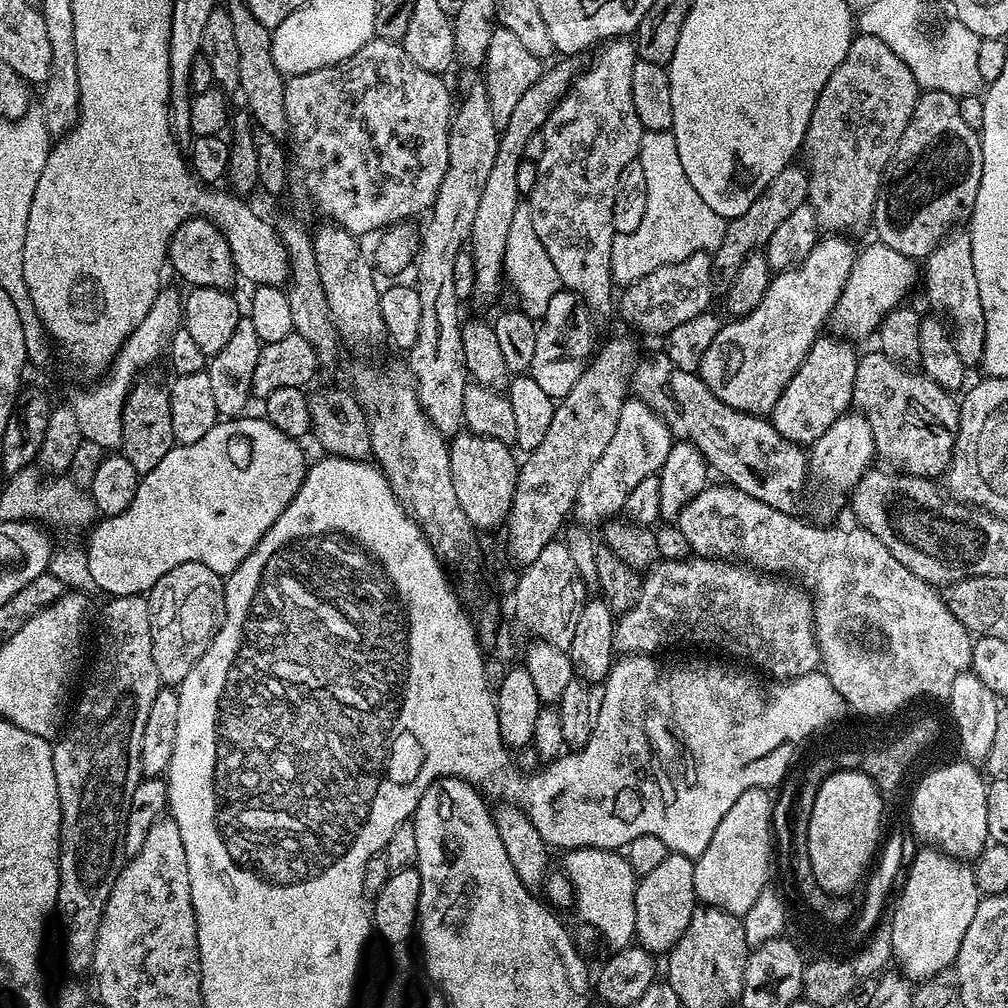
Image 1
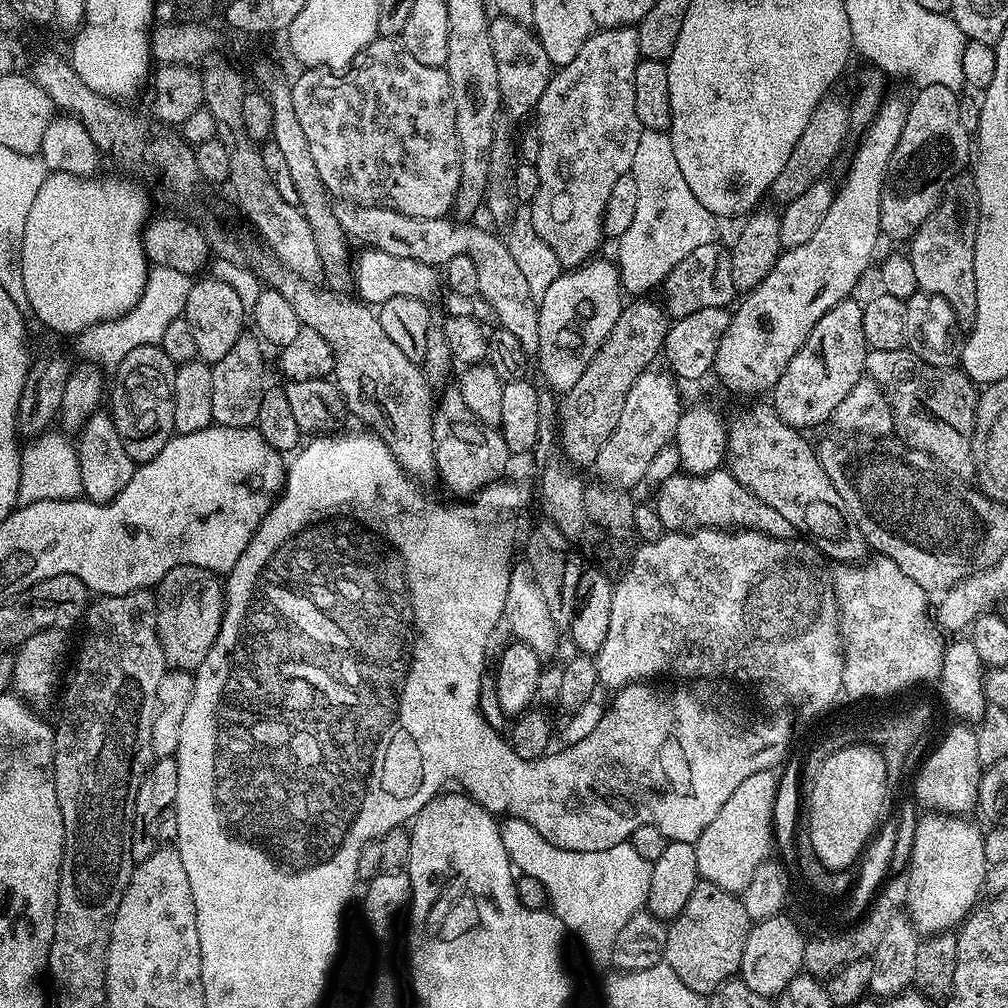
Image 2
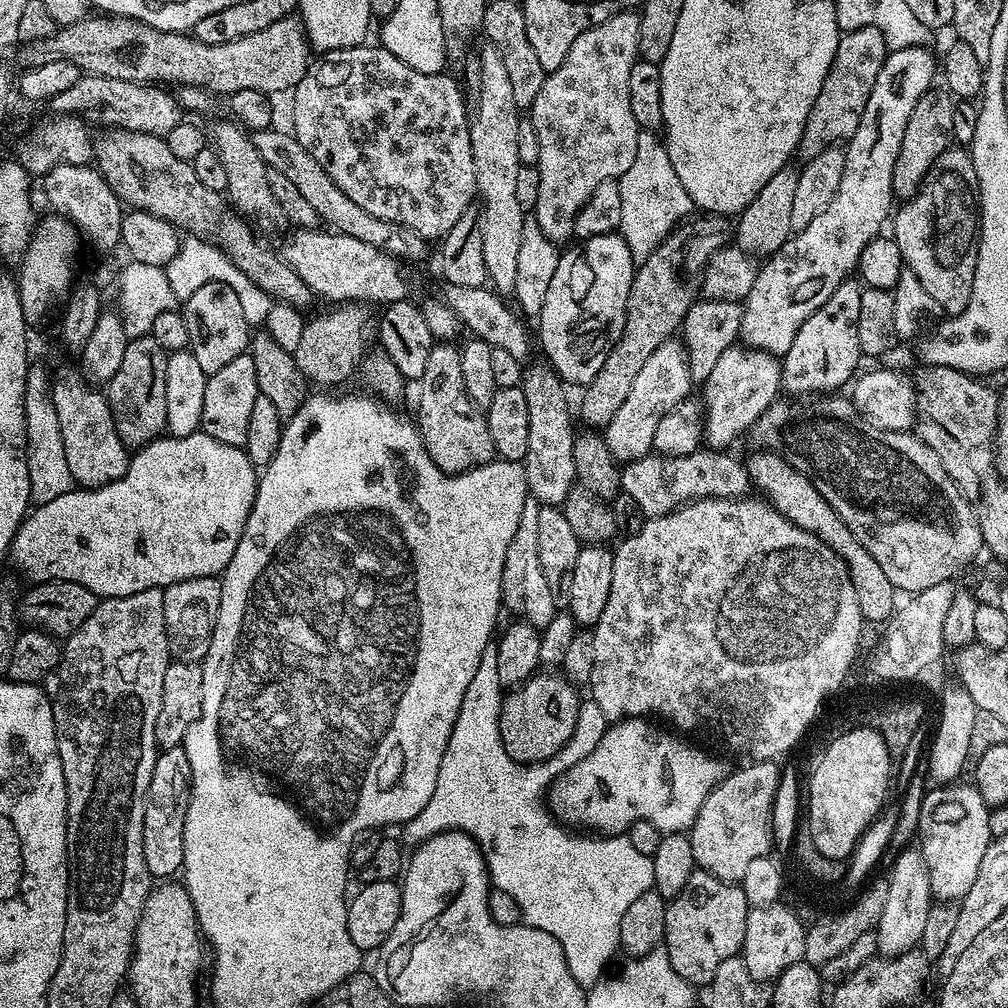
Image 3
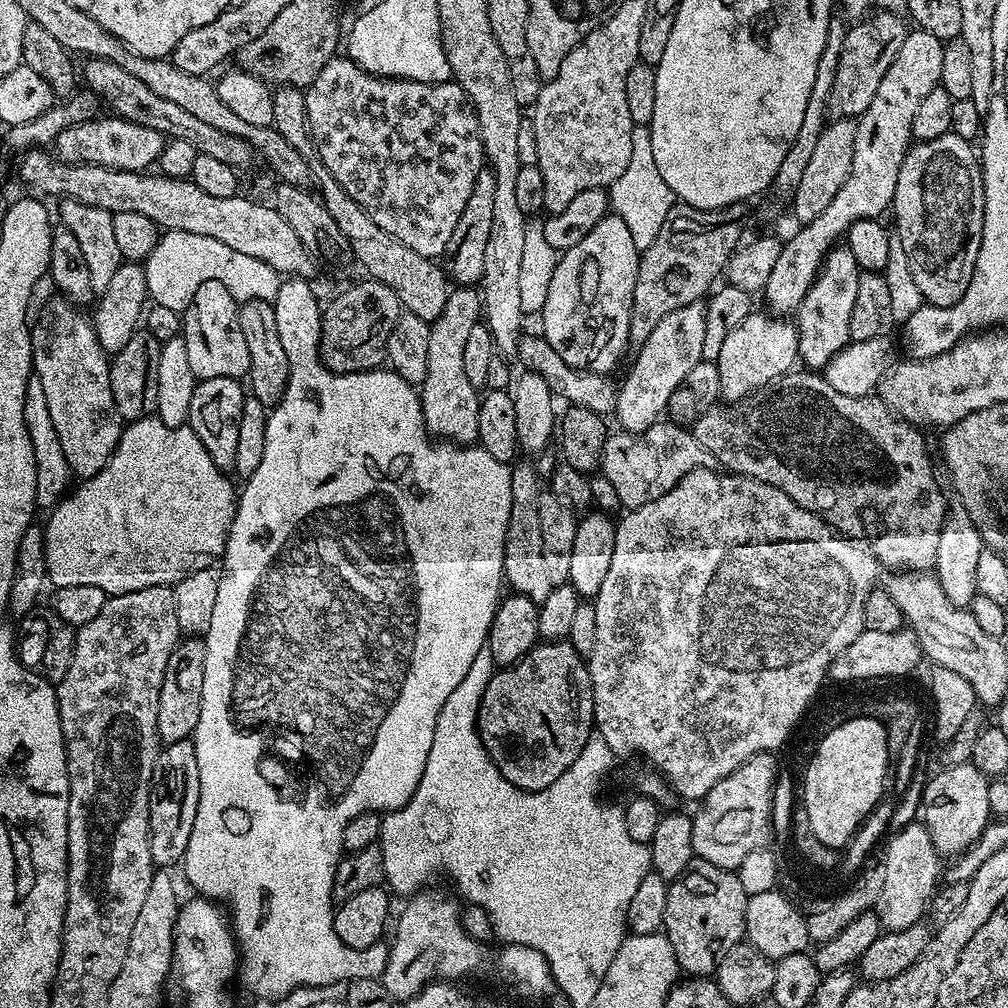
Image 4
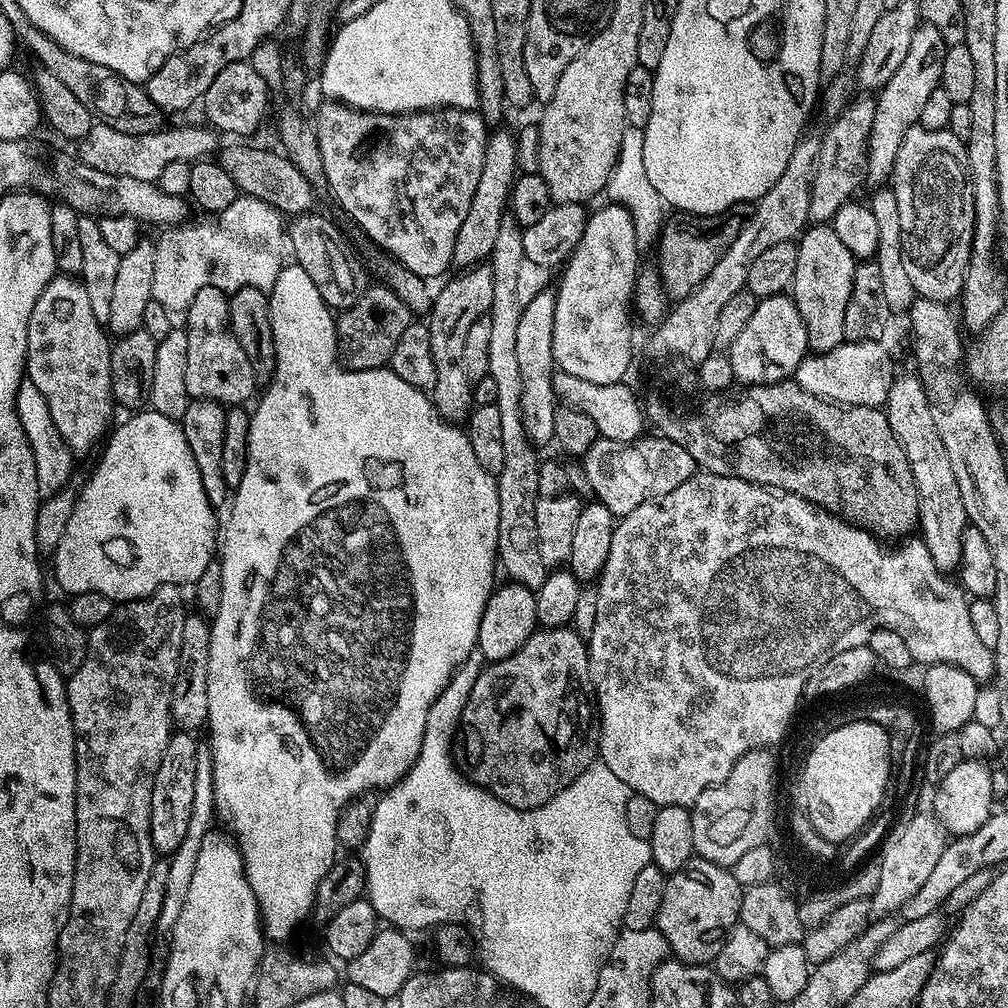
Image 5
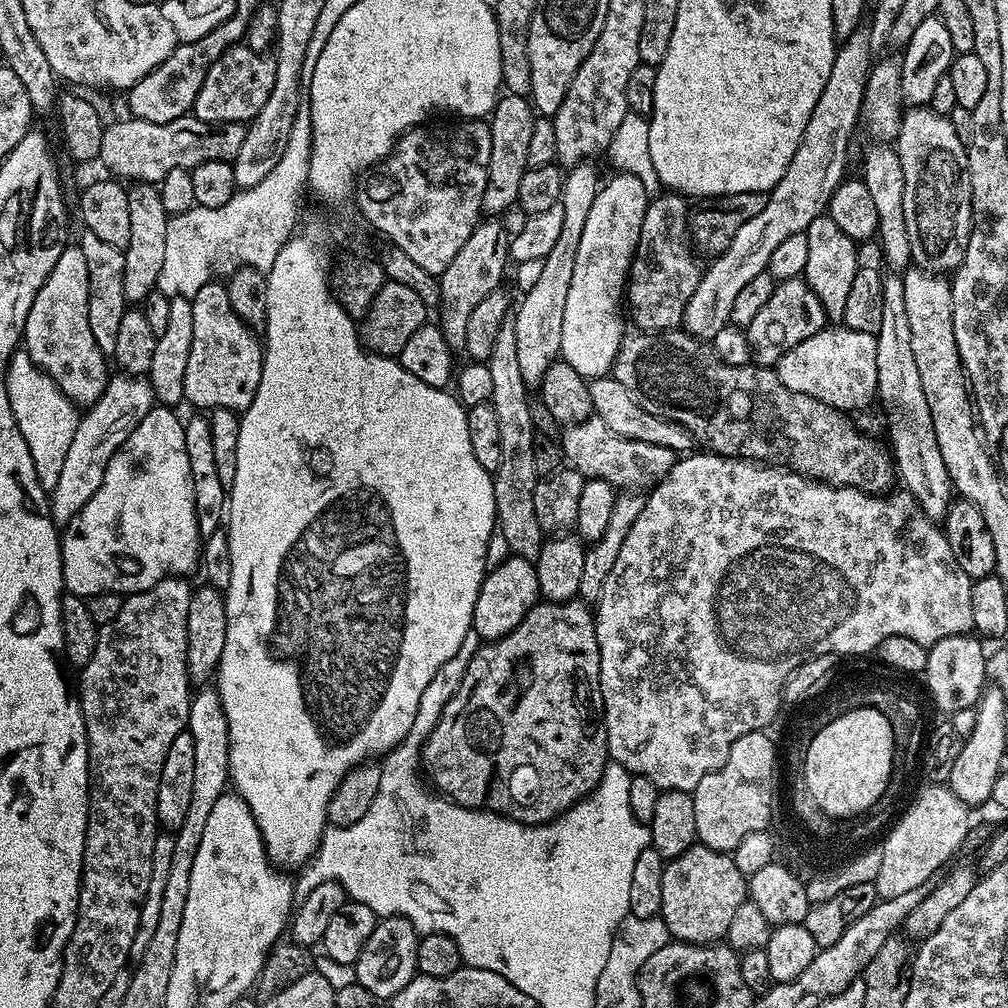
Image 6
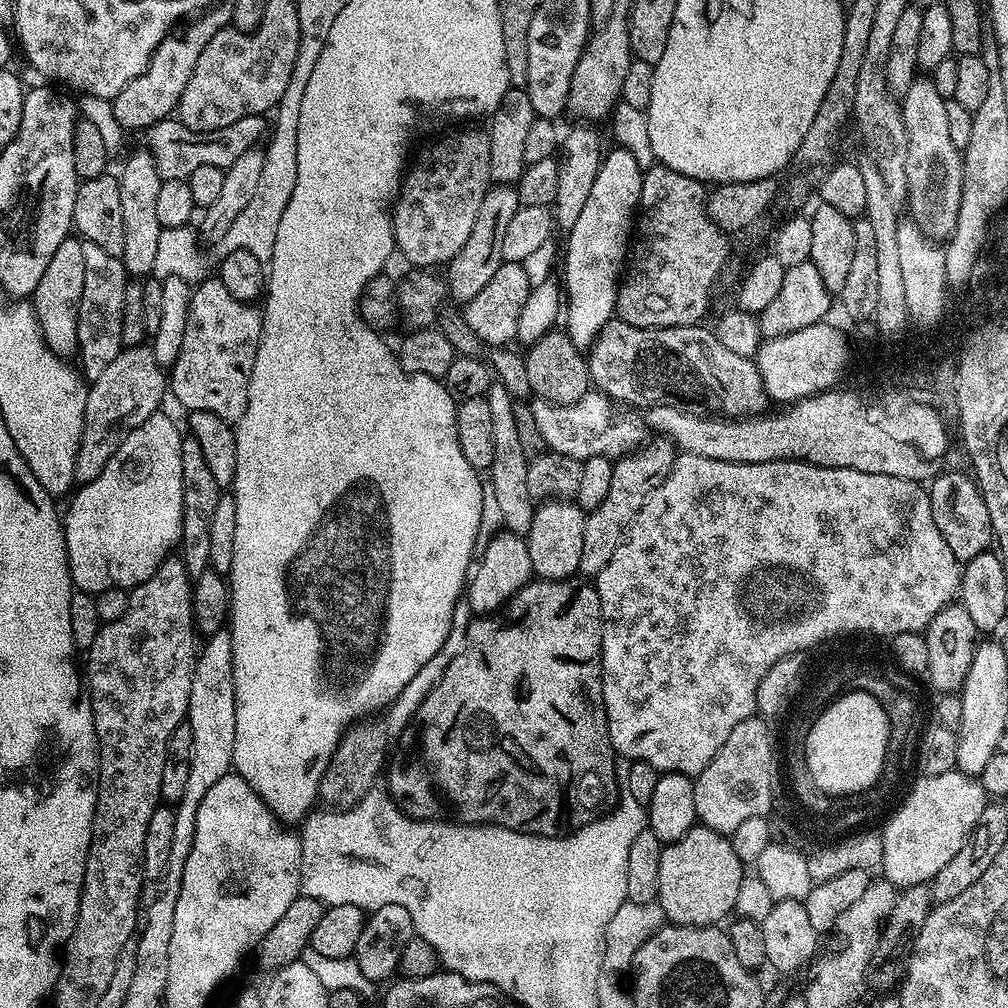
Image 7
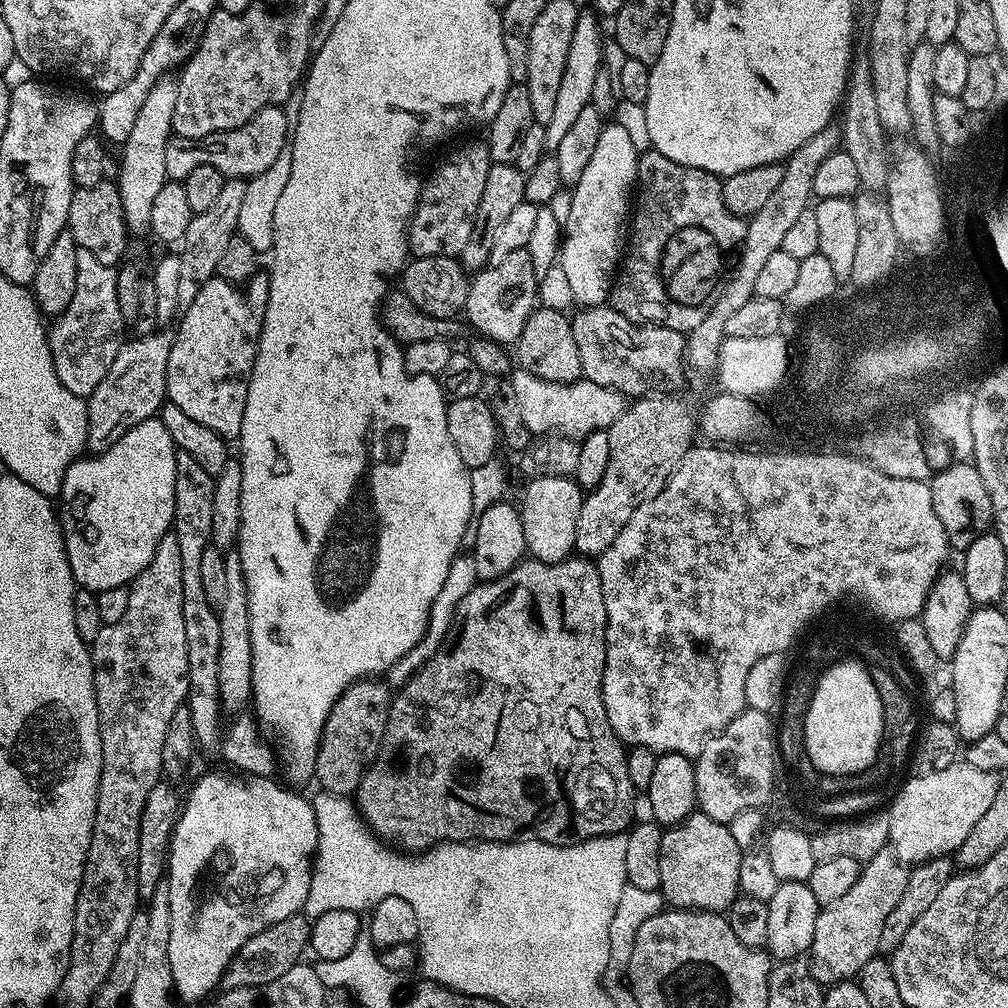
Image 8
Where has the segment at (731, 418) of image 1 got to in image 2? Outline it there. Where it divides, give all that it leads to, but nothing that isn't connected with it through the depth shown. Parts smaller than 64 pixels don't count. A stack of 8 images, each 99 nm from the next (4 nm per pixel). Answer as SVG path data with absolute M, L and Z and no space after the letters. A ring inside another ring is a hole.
M771 403L756 404L753 408L746 409L736 421L728 424L727 471L731 472L734 478L738 478L738 482L742 482L746 490L762 498L766 506L774 506L774 510L778 510L778 514L782 514L782 518L786 518L786 522L790 522L790 526L797 533L805 532L800 534L805 537L813 536L808 538L814 541L815 547L829 561L836 560L835 562L840 564L855 565L869 555L868 543L864 540L862 530L858 530L855 522L848 519L846 502L842 502L842 494L834 490L834 482L830 482L817 449L813 445L811 448L804 436L803 431L782 422L782 418Z

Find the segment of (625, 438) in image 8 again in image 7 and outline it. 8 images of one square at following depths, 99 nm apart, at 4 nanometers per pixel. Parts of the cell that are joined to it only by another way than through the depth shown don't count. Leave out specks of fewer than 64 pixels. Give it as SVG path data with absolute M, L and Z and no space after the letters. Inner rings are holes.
M657 435L652 439L637 448L635 452L621 456L613 463L610 490L606 494L606 499L602 501L602 506L585 515L582 530L582 562L579 571L581 577L596 577L602 570L602 566L606 566L610 558L614 558L614 550L618 550L638 510L642 510L646 498L670 474L678 455L676 445L666 436Z

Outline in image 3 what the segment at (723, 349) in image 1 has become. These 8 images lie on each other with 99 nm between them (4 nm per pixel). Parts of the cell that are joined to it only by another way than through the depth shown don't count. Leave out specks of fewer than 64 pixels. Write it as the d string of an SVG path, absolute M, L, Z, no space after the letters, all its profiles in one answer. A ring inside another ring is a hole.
M910 46L906 50L889 51L885 58L885 64L878 73L877 82L870 93L870 98L866 101L866 108L862 112L861 121L858 122L858 128L852 137L846 141L844 148L844 169L842 170L842 182L838 182L838 190L834 194L834 198L830 198L830 206L826 206L826 210L822 210L822 214L818 214L818 218L814 218L814 222L810 222L810 226L806 226L800 232L793 234L789 240L772 256L767 257L763 261L762 267L756 273L756 281L754 286L750 286L750 294L742 301L744 313L742 314L742 326L740 327L740 340L747 347L758 351L768 352L777 358L783 358L790 350L790 342L794 342L794 334L798 334L798 330L802 326L802 322L806 322L806 318L810 318L810 314L814 314L814 310L818 310L818 306L822 306L822 302L826 302L826 298L830 298L830 294L834 294L834 290L838 290L838 286L842 286L842 282L849 279L857 271L857 264L862 250L865 250L867 244L871 240L879 237L882 230L880 227L884 223L889 223L890 217L894 212L894 197L892 194L892 183L894 182L894 162L898 162L898 150L902 150L902 134L906 134L906 122L910 122L910 113L914 111L914 106L918 106L918 98L922 98L922 94L926 94L933 87L934 81L938 76L938 60L928 53L929 49L924 46Z

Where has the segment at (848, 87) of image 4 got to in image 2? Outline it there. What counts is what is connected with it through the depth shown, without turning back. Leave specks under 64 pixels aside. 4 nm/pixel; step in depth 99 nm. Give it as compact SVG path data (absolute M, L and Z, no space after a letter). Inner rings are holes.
M829 94L820 100L818 106L811 115L810 122L806 124L806 129L798 138L797 145L794 146L793 153L790 154L789 161L782 166L781 173L778 174L769 188L769 193L780 203L785 204L798 198L803 191L808 190L814 181L821 179L824 170L833 162L839 154L846 136L851 133L851 109L846 100L842 100Z

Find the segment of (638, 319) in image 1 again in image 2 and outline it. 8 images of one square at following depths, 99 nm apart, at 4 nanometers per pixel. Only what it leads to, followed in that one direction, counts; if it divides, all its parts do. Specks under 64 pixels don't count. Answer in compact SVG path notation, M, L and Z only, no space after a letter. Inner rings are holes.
M720 242L698 246L698 250L686 254L686 258L682 258L682 262L678 262L674 270L670 270L670 274L662 283L662 303L669 317L679 318L694 314L694 310L728 308L738 296L734 286L734 274L730 270L731 257L731 251L725 245L723 248Z

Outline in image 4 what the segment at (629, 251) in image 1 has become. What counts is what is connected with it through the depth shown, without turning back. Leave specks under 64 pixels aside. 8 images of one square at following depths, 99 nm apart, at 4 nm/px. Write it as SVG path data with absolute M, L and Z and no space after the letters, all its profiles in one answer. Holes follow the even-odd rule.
M644 126L633 127L632 153L626 170L618 174L618 178L610 186L610 208L615 215L626 222L630 235L634 237L634 246L641 250L648 248L658 238L658 230L673 215L676 195L666 186L662 174L658 174L658 166L654 166L654 150L650 146L650 134Z

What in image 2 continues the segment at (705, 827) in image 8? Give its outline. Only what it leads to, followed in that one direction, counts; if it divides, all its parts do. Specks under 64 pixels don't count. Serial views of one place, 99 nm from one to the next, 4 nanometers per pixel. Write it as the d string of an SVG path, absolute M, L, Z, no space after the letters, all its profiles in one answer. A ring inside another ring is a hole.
M701 880L694 886L694 894L686 898L686 906L668 924L664 960L690 990L711 994L719 984L739 973L749 927L746 906L737 893Z

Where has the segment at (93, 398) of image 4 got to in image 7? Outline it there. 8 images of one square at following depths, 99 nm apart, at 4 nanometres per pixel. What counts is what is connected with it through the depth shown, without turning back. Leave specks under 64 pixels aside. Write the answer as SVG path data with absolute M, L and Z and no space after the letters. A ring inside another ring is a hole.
M66 239L62 246L58 246L54 258L50 258L46 271L42 273L42 278L30 297L46 346L50 346L50 350L61 358L76 356L78 306L82 302L82 282L86 282L86 261L82 255L82 243L75 239Z

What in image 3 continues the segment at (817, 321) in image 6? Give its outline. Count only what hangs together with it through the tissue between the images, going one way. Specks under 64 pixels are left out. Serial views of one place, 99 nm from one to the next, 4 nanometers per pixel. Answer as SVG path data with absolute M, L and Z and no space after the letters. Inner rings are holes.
M733 346L718 358L714 366L714 371L710 373L710 378L702 381L704 396L702 403L704 405L704 437L703 443L712 450L728 450L731 444L739 438L740 435L747 433L756 419L760 417L777 398L781 395L782 385L780 383L781 361L768 352L758 352L747 346Z

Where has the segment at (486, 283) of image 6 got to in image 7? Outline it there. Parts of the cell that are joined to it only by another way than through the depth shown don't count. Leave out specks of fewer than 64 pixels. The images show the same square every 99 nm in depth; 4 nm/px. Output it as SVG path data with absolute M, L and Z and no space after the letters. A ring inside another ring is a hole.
M492 184L489 192L482 195L482 206L478 206L478 218L474 218L474 230L466 238L466 246L458 250L456 257L446 266L446 283L451 299L467 302L494 278L498 266L504 263L502 258L502 238L506 235L506 225L518 214L522 207L515 187L511 184Z

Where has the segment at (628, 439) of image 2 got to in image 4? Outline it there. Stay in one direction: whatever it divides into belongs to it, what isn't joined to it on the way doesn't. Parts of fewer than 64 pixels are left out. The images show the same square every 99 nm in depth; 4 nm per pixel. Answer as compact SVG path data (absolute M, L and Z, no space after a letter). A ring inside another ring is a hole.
M697 302L687 304L678 310L670 310L654 330L650 330L650 338L639 345L636 361L616 393L614 417L625 432L645 432L652 424L657 423L665 415L670 394L679 388L690 370L702 358L702 338L706 332L706 314L704 304Z

